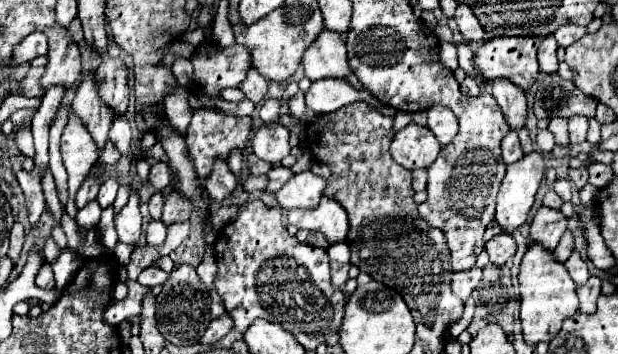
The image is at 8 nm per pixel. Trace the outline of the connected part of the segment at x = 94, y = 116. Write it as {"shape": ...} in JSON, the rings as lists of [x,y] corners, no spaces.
{"shape":[[[92,72],[80,82],[76,98],[72,102],[72,112],[82,120],[82,124],[86,126],[86,130],[90,132],[90,136],[98,146],[98,154],[102,154],[108,142],[108,132],[112,128],[114,114],[108,112],[108,108],[104,108],[100,100],[96,100],[96,86],[92,80]]]}

